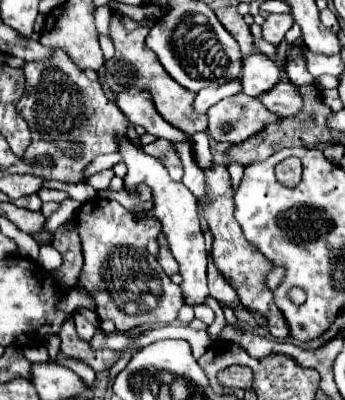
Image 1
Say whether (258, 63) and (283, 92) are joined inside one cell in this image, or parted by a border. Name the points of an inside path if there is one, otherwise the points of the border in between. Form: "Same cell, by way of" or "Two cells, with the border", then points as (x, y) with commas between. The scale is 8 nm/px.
Two cells, with the border (258, 98), (260, 95), (267, 93), (267, 90), (272, 90), (279, 82), (282, 82), (284, 79)

